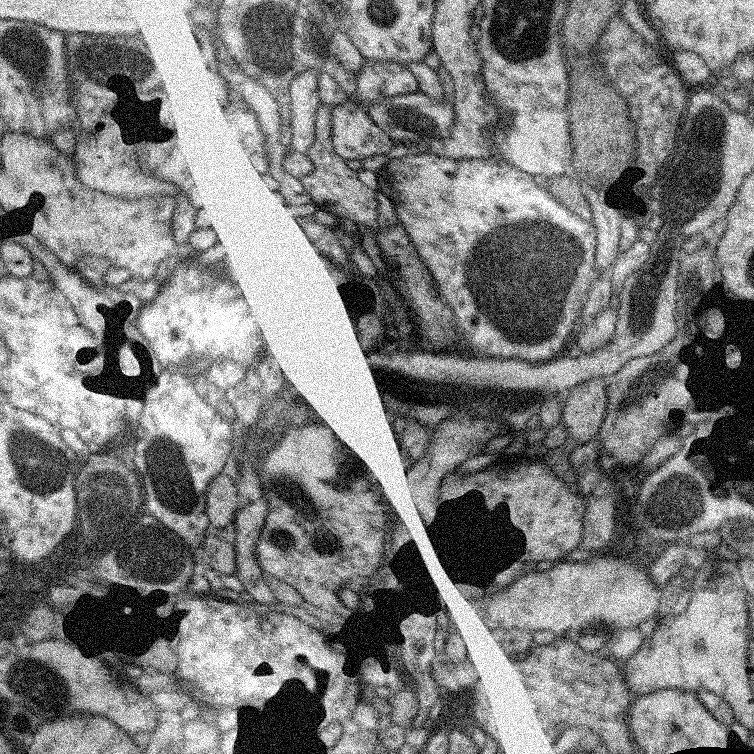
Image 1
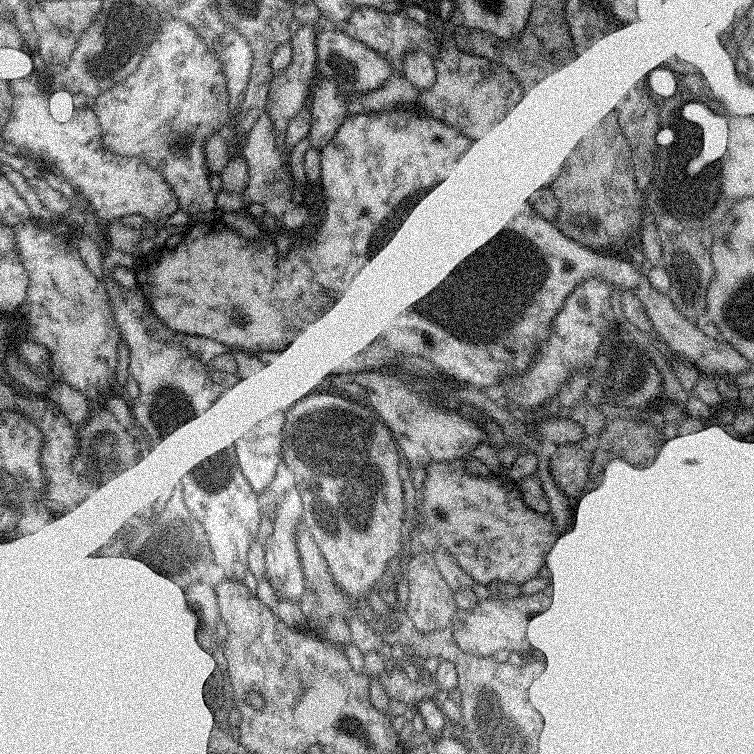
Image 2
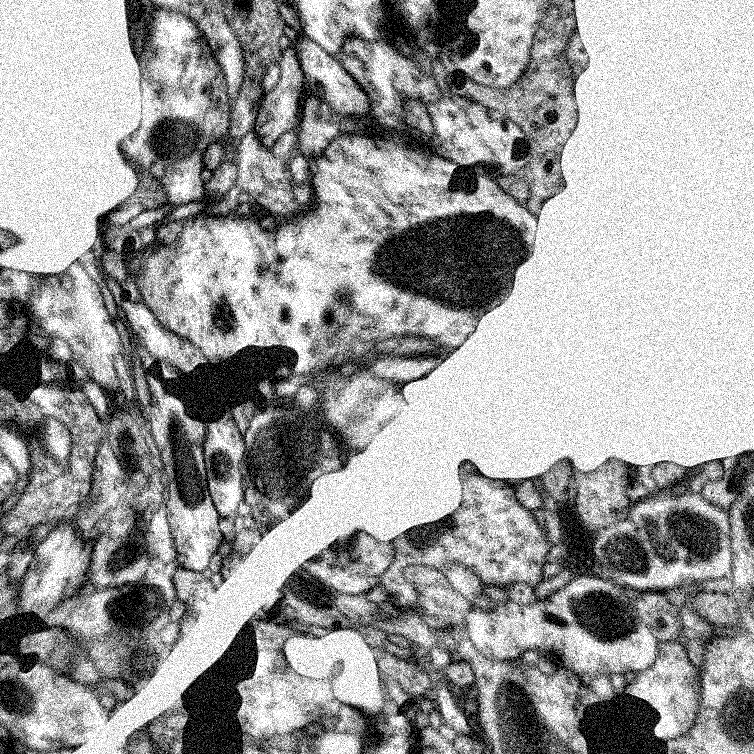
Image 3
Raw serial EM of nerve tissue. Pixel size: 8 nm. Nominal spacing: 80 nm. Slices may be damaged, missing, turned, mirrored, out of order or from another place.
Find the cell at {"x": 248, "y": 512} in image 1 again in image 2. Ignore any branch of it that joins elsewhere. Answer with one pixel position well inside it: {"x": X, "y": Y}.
{"x": 284, "y": 569}

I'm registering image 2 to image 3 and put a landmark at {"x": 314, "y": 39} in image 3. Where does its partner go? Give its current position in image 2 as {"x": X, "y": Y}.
{"x": 324, "y": 16}

